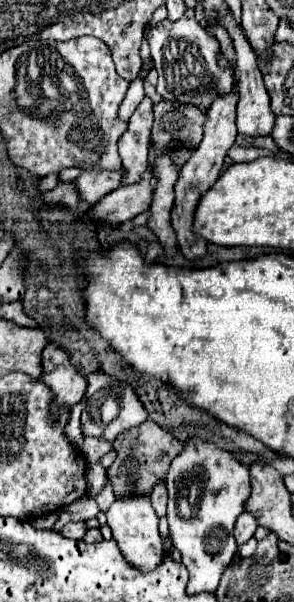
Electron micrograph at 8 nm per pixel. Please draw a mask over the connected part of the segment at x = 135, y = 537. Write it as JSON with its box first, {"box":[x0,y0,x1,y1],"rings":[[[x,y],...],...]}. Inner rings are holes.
{"box":[105,497,165,573],"rings":[[[139,497],[139,501],[117,499],[105,515],[107,515],[107,525],[113,529],[113,539],[117,541],[119,551],[129,565],[133,565],[135,569],[143,573],[149,573],[149,571],[155,571],[163,563],[165,549],[163,549],[163,539],[159,537],[159,531],[157,531],[159,517],[151,509],[149,497]]]}

